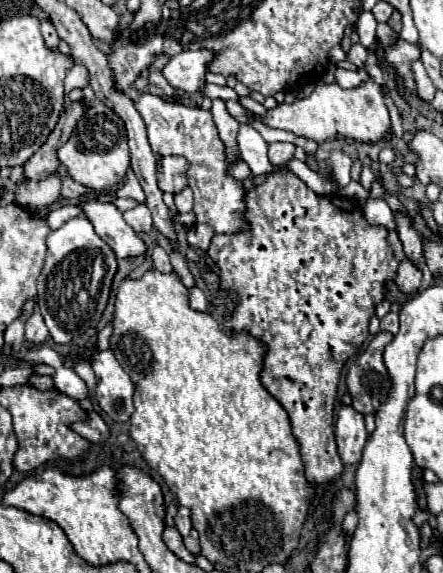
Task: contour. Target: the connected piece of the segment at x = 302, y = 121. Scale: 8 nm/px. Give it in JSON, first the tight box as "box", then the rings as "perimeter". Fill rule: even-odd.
{"box":[252,77,390,143],"perimeter":[[[368,77],[366,81],[362,81],[362,85],[354,87],[354,89],[340,89],[338,85],[324,85],[318,83],[316,89],[312,91],[312,95],[298,99],[294,103],[280,103],[274,109],[268,109],[266,115],[254,115],[252,117],[260,119],[266,127],[272,129],[284,129],[290,131],[294,135],[324,143],[334,139],[336,133],[344,135],[348,141],[374,141],[380,139],[384,133],[390,131],[390,115],[380,91],[380,85]]]}

